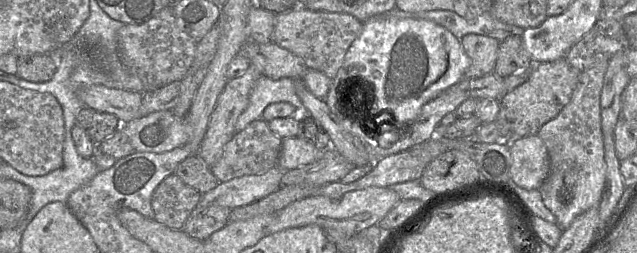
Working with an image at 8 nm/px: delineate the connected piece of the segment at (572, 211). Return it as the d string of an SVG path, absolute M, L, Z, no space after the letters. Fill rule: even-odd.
M603 60L598 65L594 65L593 67L581 72L579 75L577 86L571 96L569 103L559 112L559 114L555 118L553 118L546 124L544 124L538 130L538 133L537 133L537 135L544 142L547 148L548 154L549 154L549 159L550 159L549 175L546 178L546 180L542 183L542 185L540 186L539 191L541 193L543 203L553 213L553 215L556 218L556 224L562 230L567 229L577 216L579 216L580 214L584 213L585 211L589 210L592 207L598 207L598 212L599 212L599 202L601 200L602 192L603 192L605 181L606 181L606 163L604 159L604 142L603 142L603 133L602 133L602 127L601 127L600 101L601 101L601 91L603 89L604 77L605 77L608 64L609 64L609 60Z

